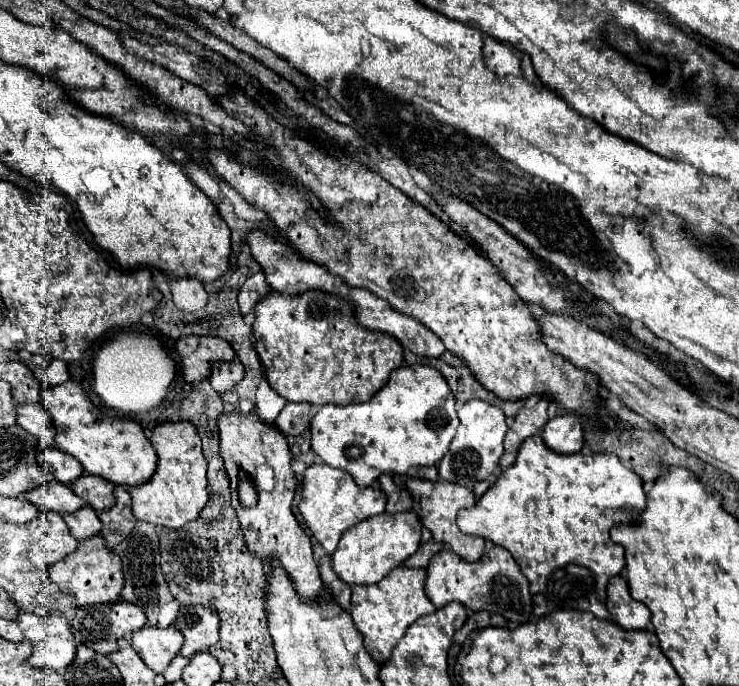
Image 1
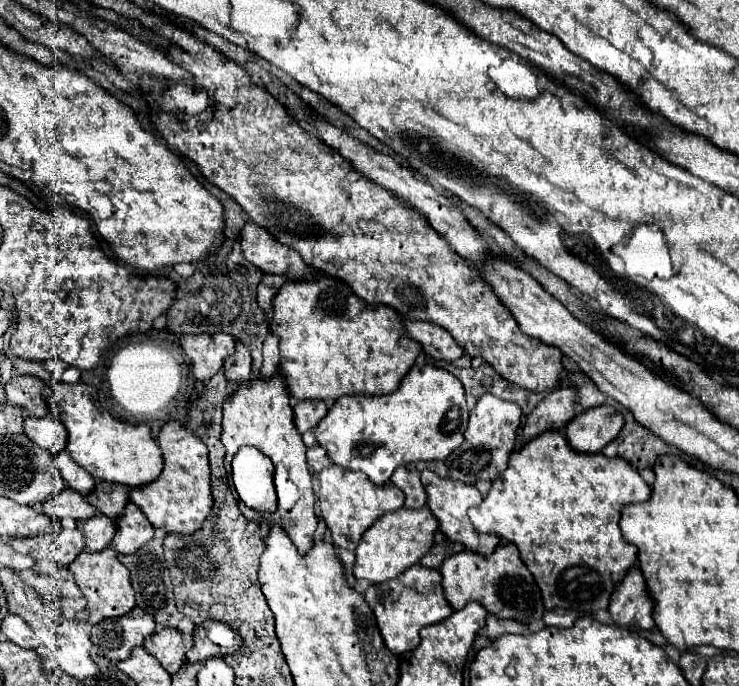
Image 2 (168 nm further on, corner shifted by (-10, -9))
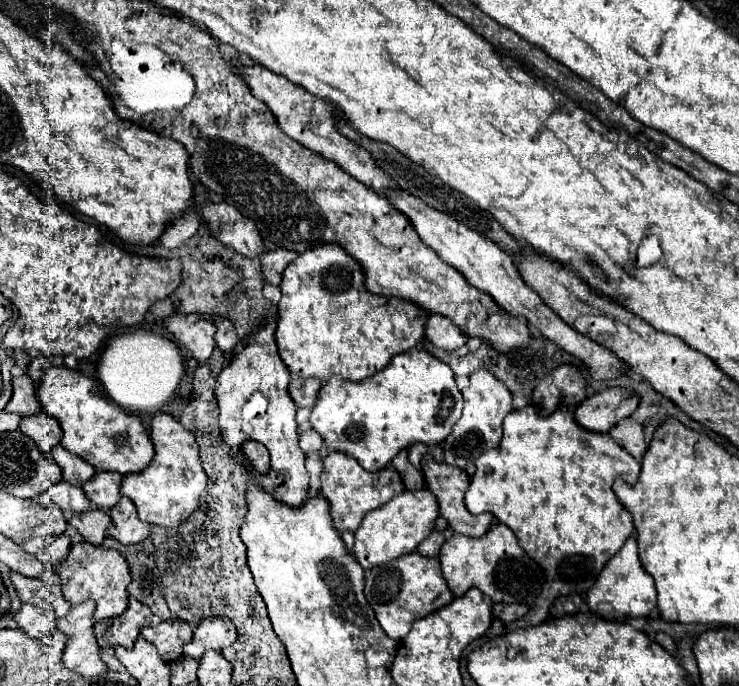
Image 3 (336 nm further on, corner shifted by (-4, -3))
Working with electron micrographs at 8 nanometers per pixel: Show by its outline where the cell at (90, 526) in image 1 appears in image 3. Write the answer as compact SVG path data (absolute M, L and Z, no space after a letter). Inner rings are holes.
M98 508L88 510L88 512L82 512L82 514L74 514L68 520L68 524L74 526L80 532L80 536L88 544L94 544L94 546L100 546L102 544L102 540L106 536L106 528L108 528L110 522L112 520L110 520L108 512L98 510Z

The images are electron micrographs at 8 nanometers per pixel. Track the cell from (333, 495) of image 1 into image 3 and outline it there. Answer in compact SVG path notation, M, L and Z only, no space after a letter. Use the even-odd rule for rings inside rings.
M330 452L330 454L324 458L324 468L322 468L320 480L322 480L320 492L322 492L322 496L328 500L330 516L332 516L332 520L334 520L336 530L340 530L340 532L342 532L342 530L354 532L354 530L360 526L362 518L364 518L370 510L374 510L374 508L386 504L386 502L388 502L390 498L394 498L396 494L404 492L404 482L402 482L400 474L398 474L394 468L388 466L388 468L384 468L384 470L372 474L372 472L364 470L354 458L346 456L346 454L340 454L340 452Z

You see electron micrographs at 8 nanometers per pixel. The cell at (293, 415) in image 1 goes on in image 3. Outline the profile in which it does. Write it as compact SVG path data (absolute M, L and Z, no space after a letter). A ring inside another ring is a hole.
M292 378L288 384L288 392L298 408L314 408L318 394L320 394L320 388L322 388L320 380Z

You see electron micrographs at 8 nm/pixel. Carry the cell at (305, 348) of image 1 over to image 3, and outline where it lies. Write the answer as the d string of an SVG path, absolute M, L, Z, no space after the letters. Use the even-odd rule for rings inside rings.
M316 246L296 256L292 264L282 272L282 298L278 300L278 328L276 328L276 344L278 354L292 376L298 378L318 378L326 382L330 376L342 376L346 380L364 380L390 364L396 354L402 354L418 344L424 336L424 320L428 314L400 298L384 298L372 296L362 282L360 266L356 260L336 246Z

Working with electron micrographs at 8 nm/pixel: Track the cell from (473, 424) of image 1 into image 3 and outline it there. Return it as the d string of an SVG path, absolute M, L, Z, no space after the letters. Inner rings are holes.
M480 368L470 376L470 386L464 388L462 394L464 394L462 418L456 422L456 428L452 430L452 436L448 436L448 440L442 442L446 464L458 466L458 468L466 468L482 452L492 450L492 448L496 448L500 444L502 420L512 410L512 394L486 368Z

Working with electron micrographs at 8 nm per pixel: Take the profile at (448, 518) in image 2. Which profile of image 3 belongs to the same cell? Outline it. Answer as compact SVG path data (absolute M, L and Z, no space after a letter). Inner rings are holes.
M426 454L422 458L422 474L424 474L424 480L426 480L426 486L428 490L436 496L438 500L438 506L440 506L440 516L444 516L448 520L448 526L458 532L458 534L464 534L464 536L470 536L470 538L480 538L484 536L488 530L490 530L490 524L492 524L492 514L478 514L478 516L472 516L466 506L464 506L464 492L468 490L470 486L470 480L468 480L468 474L460 468L452 468L448 464L438 464L434 462L432 454Z

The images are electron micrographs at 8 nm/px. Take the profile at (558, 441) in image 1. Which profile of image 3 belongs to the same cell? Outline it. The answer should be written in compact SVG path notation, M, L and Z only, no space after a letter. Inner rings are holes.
M606 388L584 402L574 410L576 422L590 432L608 432L616 422L628 418L638 406L638 396L622 388Z

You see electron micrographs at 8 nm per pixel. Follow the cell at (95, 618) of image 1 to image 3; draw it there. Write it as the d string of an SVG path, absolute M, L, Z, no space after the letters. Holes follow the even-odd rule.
M128 600L128 608L124 614L108 620L100 620L94 624L94 634L100 648L130 648L138 638L140 630L150 626L152 612L140 600Z

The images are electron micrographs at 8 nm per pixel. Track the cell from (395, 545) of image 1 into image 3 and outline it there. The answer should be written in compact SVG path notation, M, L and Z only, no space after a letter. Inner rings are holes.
M426 488L416 490L416 492L404 490L402 494L394 496L388 504L364 516L360 528L354 532L356 536L354 558L366 570L366 568L374 568L374 566L392 562L404 554L410 554L434 530L436 518L438 518L438 502L430 490Z

